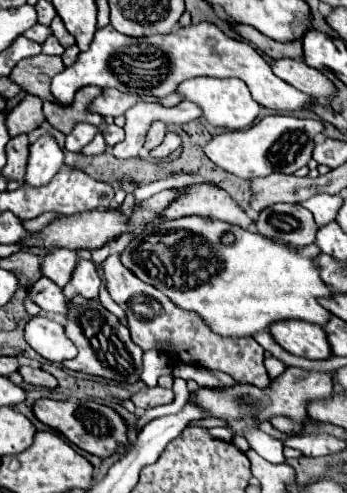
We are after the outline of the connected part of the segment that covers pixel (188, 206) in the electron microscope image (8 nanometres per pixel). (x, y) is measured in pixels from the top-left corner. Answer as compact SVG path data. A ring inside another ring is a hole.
M192 185L188 189L188 195L182 195L164 211L164 221L178 219L184 215L220 219L256 233L254 221L232 201L232 197L226 191L212 185Z

